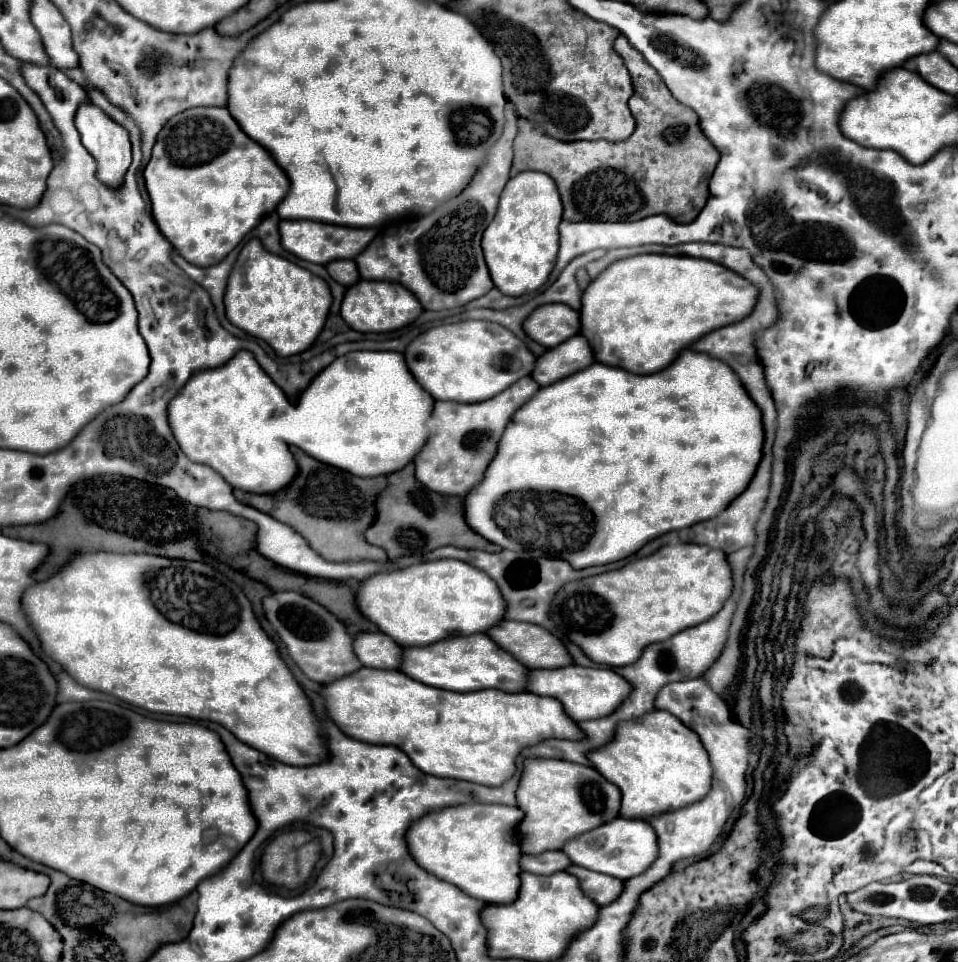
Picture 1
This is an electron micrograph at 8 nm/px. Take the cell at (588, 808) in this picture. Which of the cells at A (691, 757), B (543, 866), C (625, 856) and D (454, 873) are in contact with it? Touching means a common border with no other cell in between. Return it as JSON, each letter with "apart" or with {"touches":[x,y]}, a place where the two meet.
{"A":{"touches":[612,783]},"B":{"touches":[541,853]},"C":{"touches":[589,831]},"D":{"touches":[517,827]}}

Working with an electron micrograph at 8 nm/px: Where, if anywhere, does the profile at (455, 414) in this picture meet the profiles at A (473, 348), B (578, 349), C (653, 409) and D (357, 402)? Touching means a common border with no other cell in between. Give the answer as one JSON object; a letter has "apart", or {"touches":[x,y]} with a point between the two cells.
{"A":{"touches":[484,400]},"B":{"touches":[535,381]},"C":{"touches":[499,444]},"D":{"touches":[428,431]}}

